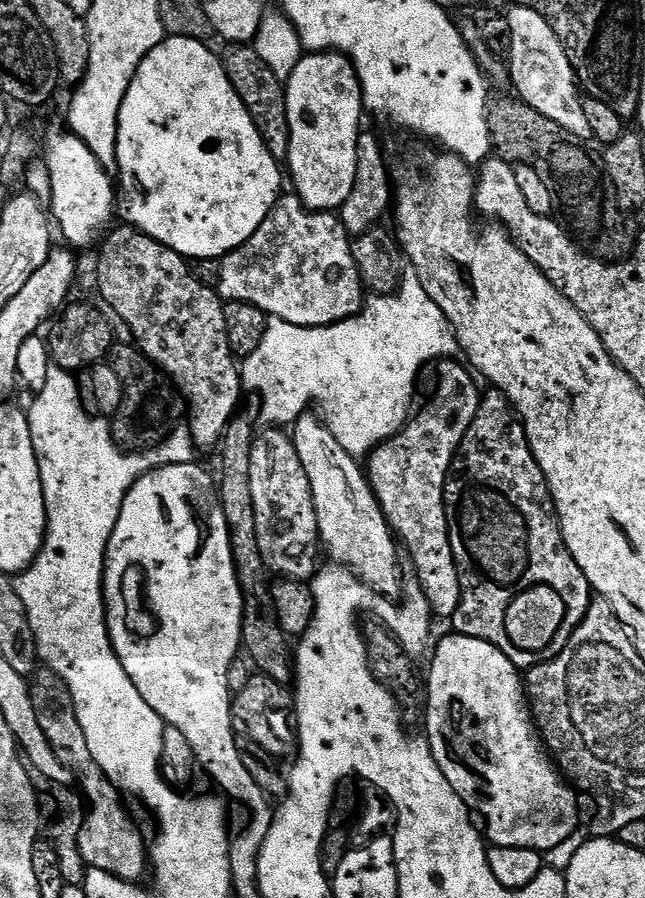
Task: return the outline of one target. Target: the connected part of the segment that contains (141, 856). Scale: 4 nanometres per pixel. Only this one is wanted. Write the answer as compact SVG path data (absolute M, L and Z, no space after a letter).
M51 670L37 671L31 677L30 687L34 714L38 714L38 726L42 726L60 761L69 768L78 784L80 780L81 786L84 787L82 796L88 809L84 825L80 827L78 834L78 846L85 865L108 872L120 880L143 881L144 871L149 871L150 868L149 841L148 844L144 841L144 836L136 829L131 814L124 809L125 797L120 789L110 782L110 778L106 778L102 766L94 762L94 754L90 754L86 734L82 734L78 714L72 705L72 695L68 693L63 680Z

